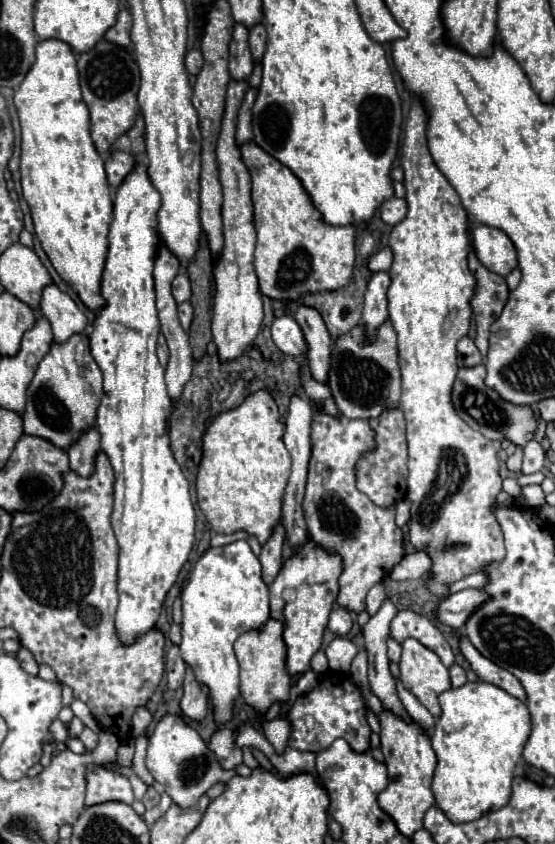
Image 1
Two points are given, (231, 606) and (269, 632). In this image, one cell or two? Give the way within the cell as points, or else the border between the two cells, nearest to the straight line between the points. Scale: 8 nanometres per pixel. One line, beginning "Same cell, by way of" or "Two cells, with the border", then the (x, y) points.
Two cells, with the border (240, 694), (239, 663), (233, 648), (234, 643), (242, 633), (250, 631), (250, 629), (257, 629), (258, 627), (261, 627), (270, 617)

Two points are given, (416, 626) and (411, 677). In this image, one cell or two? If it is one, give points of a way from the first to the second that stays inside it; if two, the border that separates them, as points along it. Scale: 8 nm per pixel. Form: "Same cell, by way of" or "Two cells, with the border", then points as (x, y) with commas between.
Two cells, with the border (402, 644), (409, 638), (417, 639), (422, 645), (434, 651), (442, 660), (442, 663), (449, 668)

